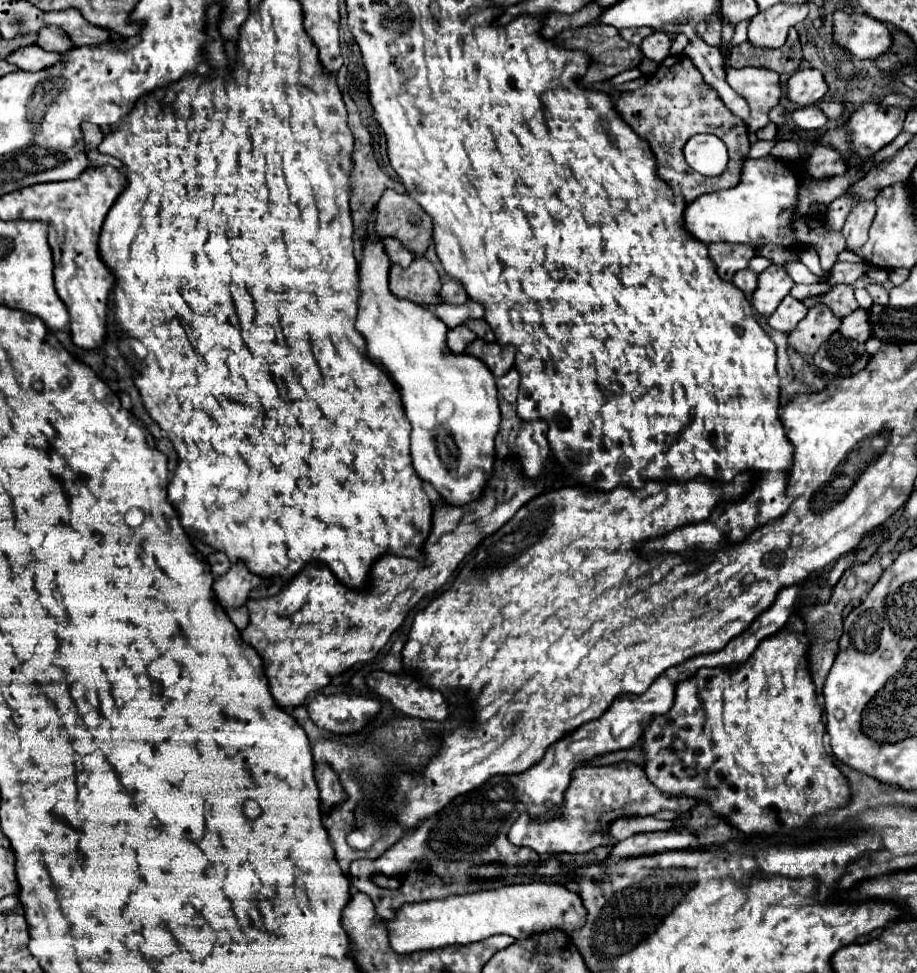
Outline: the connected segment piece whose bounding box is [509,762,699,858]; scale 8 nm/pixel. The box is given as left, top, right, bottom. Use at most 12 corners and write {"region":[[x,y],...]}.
{"region":[[635,764],[579,766],[565,818],[525,814],[515,846],[549,858],[611,844],[605,824],[661,810],[687,812],[695,798],[661,794]]}

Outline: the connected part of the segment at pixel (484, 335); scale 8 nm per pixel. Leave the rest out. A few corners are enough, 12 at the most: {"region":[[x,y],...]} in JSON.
{"region":[[467,320],[465,326],[475,336],[493,342],[495,340],[489,324],[481,320]]}

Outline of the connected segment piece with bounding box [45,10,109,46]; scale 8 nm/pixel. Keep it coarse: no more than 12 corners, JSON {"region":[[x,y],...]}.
{"region":[[79,10],[45,12],[75,46],[109,40],[109,30],[85,22]]}

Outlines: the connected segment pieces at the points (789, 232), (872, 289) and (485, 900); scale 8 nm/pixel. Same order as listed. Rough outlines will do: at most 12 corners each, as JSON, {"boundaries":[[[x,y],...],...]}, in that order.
{"boundaries":[[[745,160],[737,188],[683,212],[697,240],[815,246],[823,270],[845,250],[813,216],[791,220],[797,178]],[[869,284],[865,290],[875,304],[887,304],[889,292],[881,284]],[[521,882],[405,904],[399,954],[585,922],[581,896]]]}

